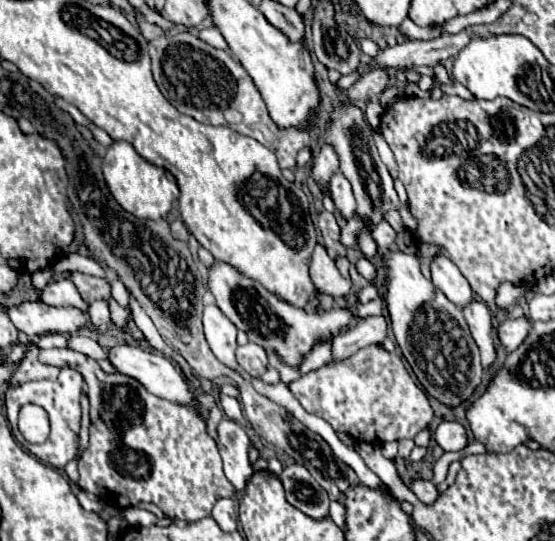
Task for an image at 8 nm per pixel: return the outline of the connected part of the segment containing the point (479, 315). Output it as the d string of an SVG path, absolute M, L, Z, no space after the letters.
M471 301L465 309L463 315L467 319L467 325L471 329L471 335L481 351L481 365L483 369L493 367L497 361L497 345L495 345L495 335L493 335L493 325L491 325L491 311L485 303Z

